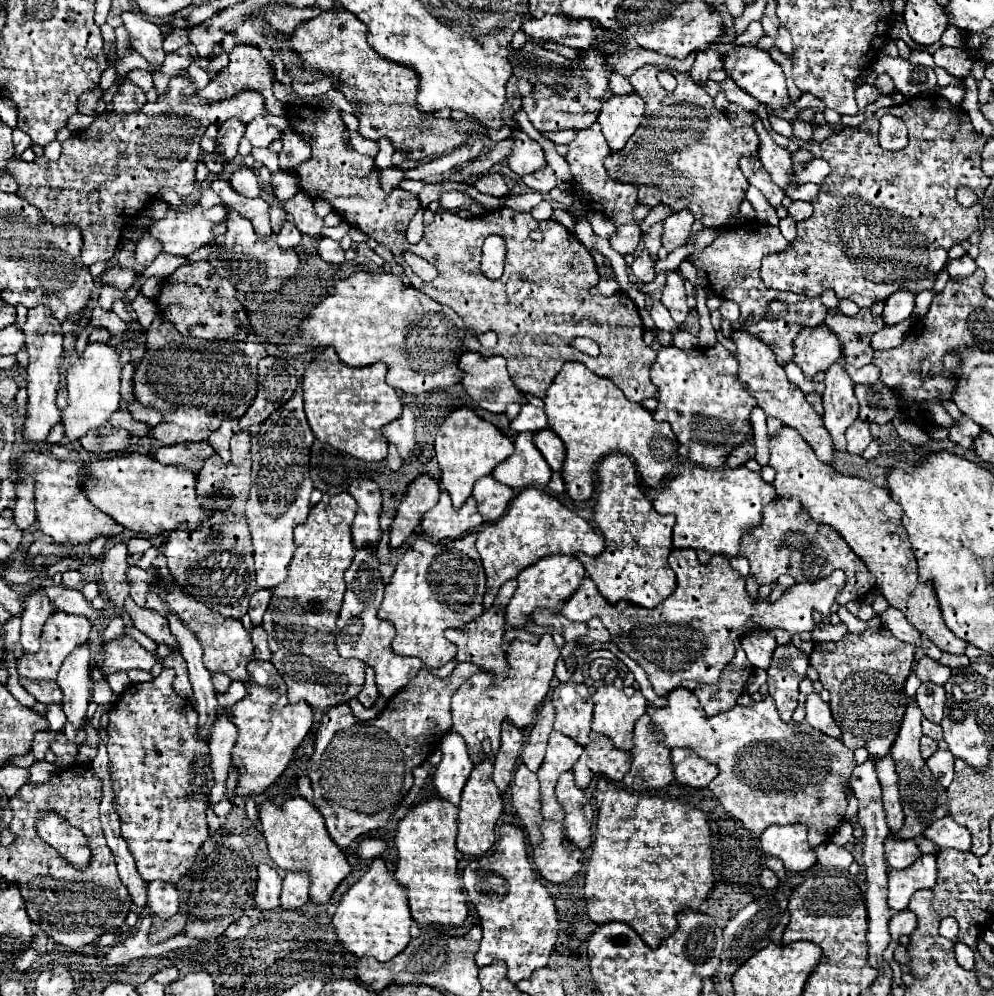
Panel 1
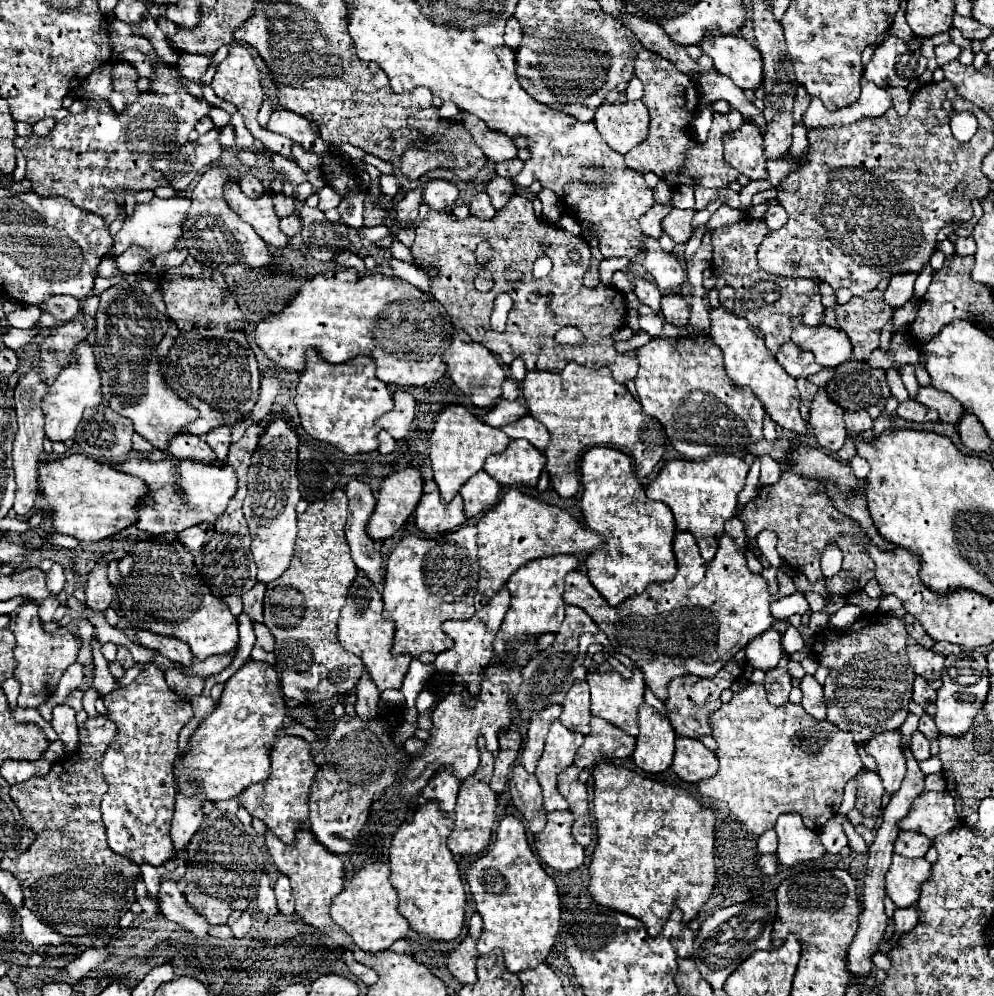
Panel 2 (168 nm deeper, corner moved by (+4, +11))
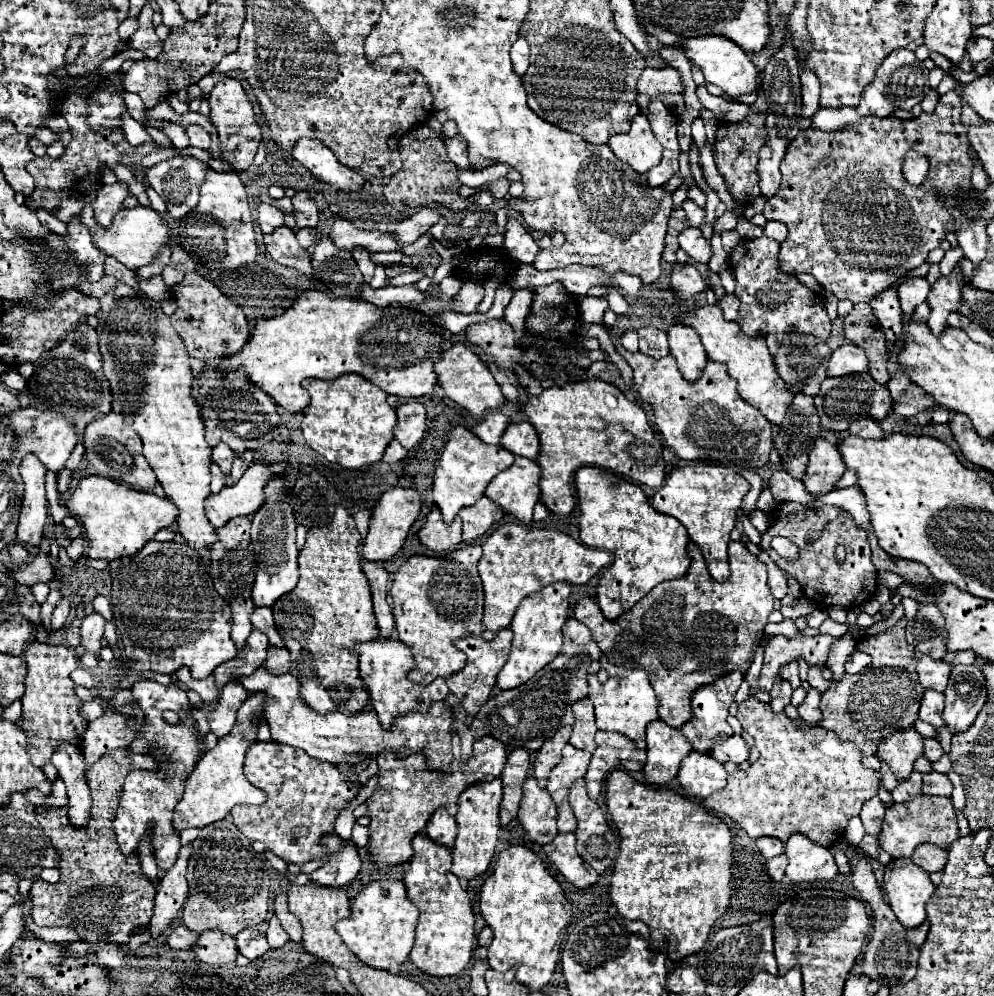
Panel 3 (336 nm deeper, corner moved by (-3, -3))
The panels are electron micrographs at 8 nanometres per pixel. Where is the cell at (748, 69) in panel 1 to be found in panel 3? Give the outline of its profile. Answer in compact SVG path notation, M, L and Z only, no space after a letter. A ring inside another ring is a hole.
M724 36L688 38L688 42L684 42L684 52L686 52L686 56L690 58L692 64L702 68L706 82L716 84L718 88L724 90L724 94L728 94L732 98L756 92L760 88L760 84L758 84L758 70L752 64L752 60L748 58L748 54L738 44L734 44L732 40L728 40Z

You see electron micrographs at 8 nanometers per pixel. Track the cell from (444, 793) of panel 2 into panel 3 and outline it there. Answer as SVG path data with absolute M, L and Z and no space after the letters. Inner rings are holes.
M444 806L438 808L438 810L432 814L432 818L430 818L428 826L426 826L426 834L428 834L428 838L432 838L434 842L444 844L444 846L448 846L448 848L454 846L456 830L458 830L458 826L456 826L456 818L450 816L448 810L446 810Z

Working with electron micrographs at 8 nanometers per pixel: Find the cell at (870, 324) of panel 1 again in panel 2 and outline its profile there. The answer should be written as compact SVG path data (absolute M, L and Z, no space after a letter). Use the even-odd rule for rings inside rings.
M873 290L863 296L853 296L847 304L835 306L837 324L847 332L853 344L855 360L869 360L869 354L879 346L879 332L893 316L893 308L885 304L883 292Z

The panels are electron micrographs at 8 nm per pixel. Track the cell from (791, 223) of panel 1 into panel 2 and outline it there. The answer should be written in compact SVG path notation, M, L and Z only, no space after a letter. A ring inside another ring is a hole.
M777 204L777 206L769 206L763 220L765 220L765 224L767 224L769 230L777 230L777 228L785 226L785 222L787 222L787 212L785 212L785 208L779 206L779 204Z

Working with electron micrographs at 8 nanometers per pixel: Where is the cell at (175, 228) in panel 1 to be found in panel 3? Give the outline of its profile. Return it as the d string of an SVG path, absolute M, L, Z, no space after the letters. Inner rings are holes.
M86 204L84 212L82 212L82 222L92 230L92 238L96 242L96 246L104 254L114 256L118 262L122 262L130 270L138 270L142 266L148 266L162 252L162 248L168 246L172 240L172 234L170 234L172 228L164 220L164 216L160 212L148 208L148 206L142 206L142 204L138 204L134 208L122 208L118 212L118 216L114 218L112 228L100 228L94 222L92 208Z

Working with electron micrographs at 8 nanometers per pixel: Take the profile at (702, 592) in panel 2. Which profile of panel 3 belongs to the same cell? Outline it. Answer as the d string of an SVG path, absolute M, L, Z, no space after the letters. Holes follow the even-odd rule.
M729 543L730 578L722 584L708 574L696 544L688 544L688 554L692 566L684 578L658 584L614 622L604 618L600 606L588 596L580 598L574 608L574 616L592 630L610 662L624 668L642 668L650 674L658 698L658 716L672 728L680 728L692 718L690 698L694 690L734 670L748 672L768 614L774 610L774 596L766 586L766 566L744 544Z

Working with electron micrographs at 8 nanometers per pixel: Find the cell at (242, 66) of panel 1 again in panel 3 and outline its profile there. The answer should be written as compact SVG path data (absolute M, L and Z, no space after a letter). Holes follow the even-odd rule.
M226 76L214 86L214 90L210 92L210 120L216 126L218 136L220 136L222 158L228 160L230 166L238 172L248 170L248 166L252 166L258 144L262 142L262 126L256 120L254 104L248 98L240 78Z

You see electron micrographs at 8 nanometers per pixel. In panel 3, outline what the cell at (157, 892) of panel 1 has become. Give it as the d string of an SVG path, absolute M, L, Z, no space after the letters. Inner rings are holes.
M220 930L200 932L192 952L206 964L228 964L236 958L236 940Z

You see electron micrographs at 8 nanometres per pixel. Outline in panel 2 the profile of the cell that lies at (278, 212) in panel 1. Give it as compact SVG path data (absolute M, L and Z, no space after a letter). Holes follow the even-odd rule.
M283 193L272 195L275 211L278 216L287 216L295 210L295 200L291 196L285 196Z

